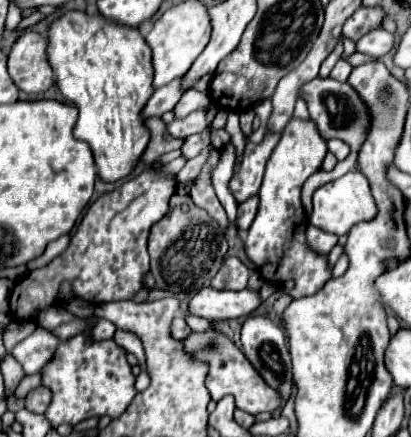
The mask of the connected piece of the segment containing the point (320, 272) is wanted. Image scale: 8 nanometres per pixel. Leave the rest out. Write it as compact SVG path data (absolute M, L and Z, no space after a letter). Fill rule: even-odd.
M290 118L286 128L282 130L280 142L272 150L268 158L264 182L260 186L260 206L258 214L248 228L246 234L246 254L254 262L258 270L262 270L266 280L284 282L288 278L296 280L290 296L302 298L318 292L326 280L330 280L328 260L324 256L314 254L306 244L306 216L300 202L300 188L310 174L320 170L322 160L328 152L326 140L320 136L320 130L312 118Z

